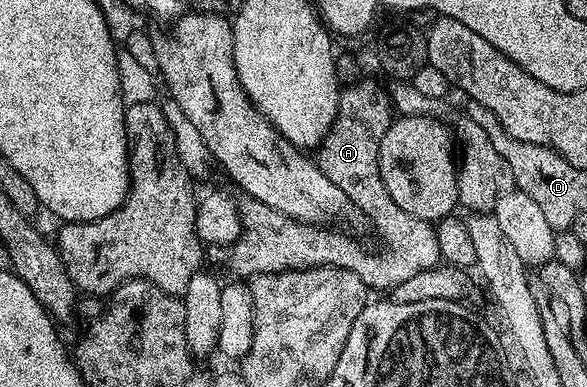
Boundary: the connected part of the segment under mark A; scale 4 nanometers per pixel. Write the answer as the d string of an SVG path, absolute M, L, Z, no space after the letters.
M367 80L358 81L352 86L345 86L340 92L340 107L332 129L328 131L324 141L318 147L320 155L315 155L314 158L320 171L330 180L334 180L334 184L338 184L338 188L342 188L342 192L346 192L349 203L355 209L357 206L372 221L372 226L376 229L381 244L384 245L377 254L363 250L350 235L339 234L336 228L299 222L258 200L248 198L239 203L242 233L232 246L230 270L236 273L233 275L244 280L251 280L257 274L280 274L283 270L309 270L311 266L337 266L343 270L354 272L354 276L358 276L358 280L362 280L362 284L368 287L369 291L391 292L395 286L402 284L402 280L410 280L410 276L418 276L418 272L433 270L441 261L435 225L421 218L410 216L410 212L402 212L402 208L398 208L398 204L394 204L394 200L390 200L390 192L386 192L386 184L382 184L378 152L382 136L393 121L394 107L389 91L385 87L383 90L378 83L367 82Z

